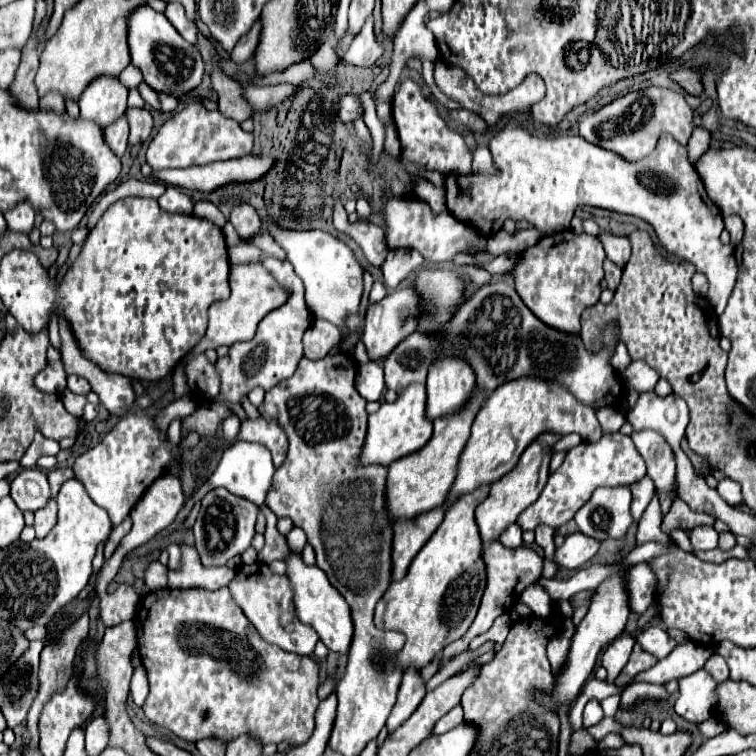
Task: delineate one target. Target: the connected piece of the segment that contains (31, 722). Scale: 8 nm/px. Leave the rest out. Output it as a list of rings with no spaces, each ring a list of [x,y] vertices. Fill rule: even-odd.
[[[83,613],[81,617],[77,617],[73,621],[73,625],[69,629],[65,629],[61,635],[63,639],[59,639],[59,643],[55,645],[47,645],[41,651],[41,671],[39,671],[39,693],[33,701],[33,707],[27,715],[27,727],[33,735],[33,743],[39,743],[39,733],[37,733],[37,721],[39,721],[39,713],[43,709],[43,703],[47,703],[51,699],[51,695],[55,691],[61,691],[63,685],[67,685],[67,677],[71,675],[71,661],[75,659],[75,651],[77,645],[83,637],[87,637],[89,633],[89,615]]]

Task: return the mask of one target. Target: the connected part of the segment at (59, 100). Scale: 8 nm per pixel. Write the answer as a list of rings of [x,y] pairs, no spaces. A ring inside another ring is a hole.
[[[49,92],[39,100],[40,109],[47,109],[61,115],[66,112],[64,98],[57,92]]]

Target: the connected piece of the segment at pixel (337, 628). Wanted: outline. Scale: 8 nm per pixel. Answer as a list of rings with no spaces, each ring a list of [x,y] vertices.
[[[291,553],[287,559],[287,577],[291,579],[291,587],[295,593],[295,609],[297,609],[299,621],[305,625],[311,625],[319,633],[321,641],[327,645],[329,651],[339,653],[339,655],[347,655],[347,649],[349,649],[351,637],[353,637],[353,621],[351,621],[347,601],[329,583],[327,575],[315,565],[307,567],[303,563],[301,555]]]

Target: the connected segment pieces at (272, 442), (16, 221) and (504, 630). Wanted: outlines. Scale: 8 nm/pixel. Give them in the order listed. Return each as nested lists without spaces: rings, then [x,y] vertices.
[[[263,417],[257,419],[243,419],[241,429],[235,441],[251,441],[265,445],[273,455],[273,465],[279,467],[287,457],[287,435],[277,421],[269,421]]]
[[[21,201],[19,205],[15,205],[13,209],[9,209],[7,213],[3,213],[9,231],[21,231],[21,233],[29,233],[33,229],[33,217],[35,211],[31,207],[29,201]]]
[[[503,613],[501,617],[497,617],[495,619],[495,623],[493,623],[493,627],[487,631],[487,633],[483,633],[483,635],[479,635],[479,637],[475,637],[473,641],[471,641],[471,645],[469,645],[469,649],[479,649],[483,643],[487,643],[487,641],[505,641],[505,637],[507,637],[507,633],[509,633],[509,625],[511,625],[511,619],[509,619],[509,615],[507,613]]]

